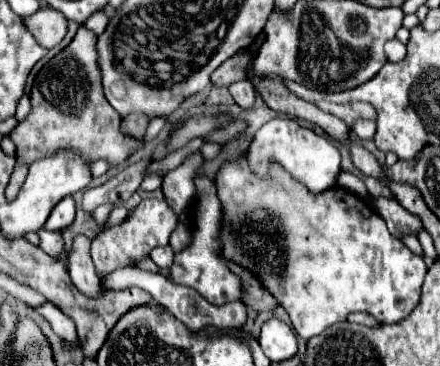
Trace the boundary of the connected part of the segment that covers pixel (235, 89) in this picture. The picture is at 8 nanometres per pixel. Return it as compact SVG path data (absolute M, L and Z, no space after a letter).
M242 80L242 82L234 82L230 88L230 94L234 98L234 102L240 106L240 108L250 108L254 104L254 98L256 98L256 90L250 82Z

